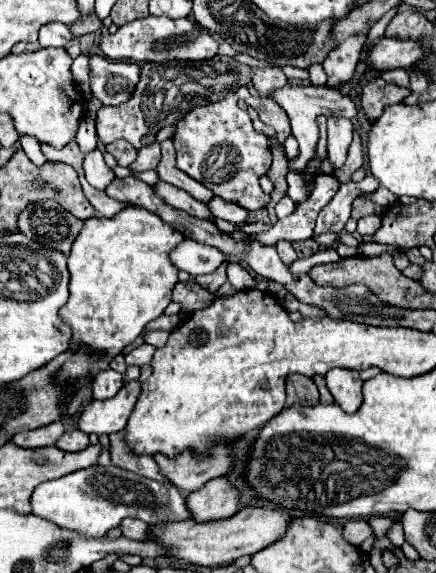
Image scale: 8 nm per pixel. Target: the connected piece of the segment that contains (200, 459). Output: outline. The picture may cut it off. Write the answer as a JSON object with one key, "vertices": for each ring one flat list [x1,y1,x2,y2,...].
{"vertices":[[230,446,212,450,212,456,182,452,178,458,170,460,162,454,156,454,154,460,160,466,160,472,182,492,194,492,202,488,208,480,224,476,230,470]]}

